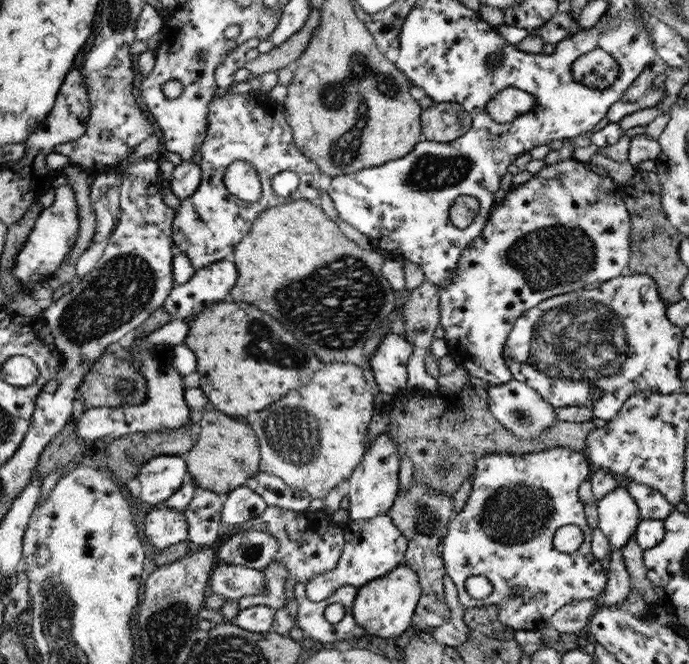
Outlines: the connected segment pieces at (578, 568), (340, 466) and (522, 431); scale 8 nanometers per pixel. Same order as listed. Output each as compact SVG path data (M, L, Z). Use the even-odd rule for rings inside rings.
M556 447L522 455L490 453L478 459L472 478L472 490L462 510L449 523L441 542L446 575L454 582L459 601L467 609L494 605L498 608L498 620L507 628L539 630L549 628L554 613L566 604L601 596L608 582L606 566L596 558L592 546L592 529L584 512L584 503L578 497L578 488L593 471L582 452ZM567 524L575 524L584 534L582 546L572 554L558 552L553 545L556 530ZM472 576L484 576L492 584L492 593L484 600L476 600L466 592L466 580Z
M351 363L324 364L308 383L249 419L260 445L259 470L305 490L313 499L328 496L332 488L347 482L365 453L373 400L362 368Z
M512 379L507 383L492 384L487 389L487 393L489 410L492 411L494 418L498 419L512 434L523 440L537 440L541 433L543 434L558 421L556 408L548 400L544 400L534 388L520 381Z

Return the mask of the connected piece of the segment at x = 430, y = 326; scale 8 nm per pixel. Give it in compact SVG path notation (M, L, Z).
M424 281L410 291L405 304L399 305L400 316L406 320L408 342L415 350L428 349L435 340L434 332L441 324L440 289L430 281Z

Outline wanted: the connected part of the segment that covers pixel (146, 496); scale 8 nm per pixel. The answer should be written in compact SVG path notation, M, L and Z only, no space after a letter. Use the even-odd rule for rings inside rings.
M158 455L142 465L137 474L139 497L150 506L162 506L189 477L186 461L181 455Z

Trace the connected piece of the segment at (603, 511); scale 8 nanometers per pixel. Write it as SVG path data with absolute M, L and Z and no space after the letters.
M624 484L598 501L597 513L597 527L607 540L607 551L624 548L641 521L639 506Z

